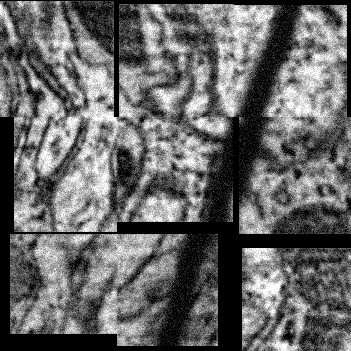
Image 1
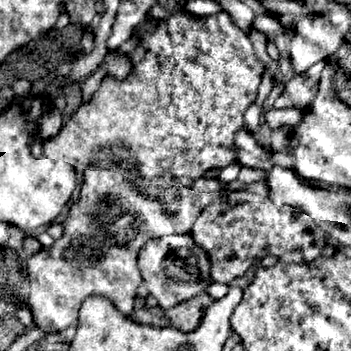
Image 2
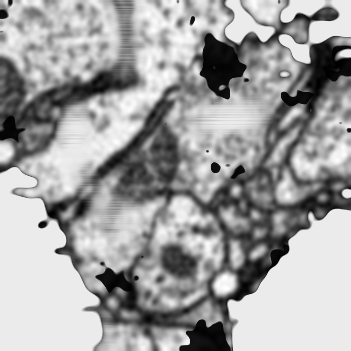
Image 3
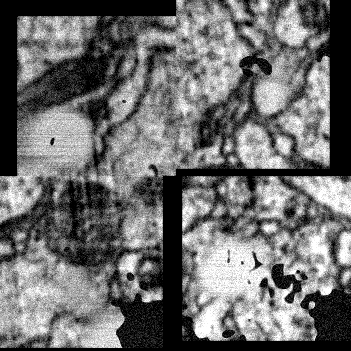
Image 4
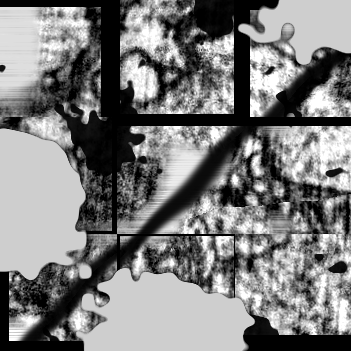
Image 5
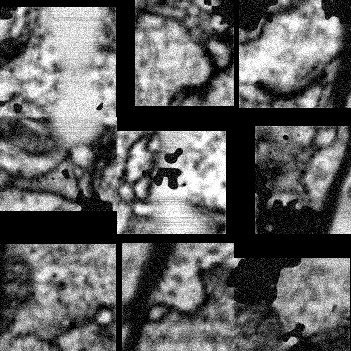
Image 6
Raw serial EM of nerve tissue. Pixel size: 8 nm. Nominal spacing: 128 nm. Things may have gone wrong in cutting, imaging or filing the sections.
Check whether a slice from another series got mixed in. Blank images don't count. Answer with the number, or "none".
1

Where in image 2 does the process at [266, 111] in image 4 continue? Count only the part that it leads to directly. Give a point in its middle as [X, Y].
[278, 119]

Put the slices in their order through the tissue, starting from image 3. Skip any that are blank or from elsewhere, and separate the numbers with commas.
3, 6, 5, 2, 4

